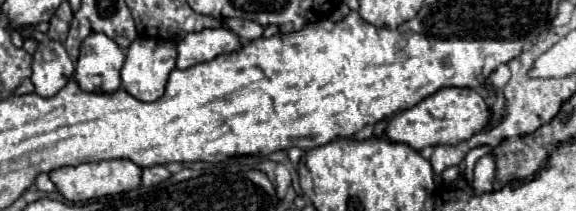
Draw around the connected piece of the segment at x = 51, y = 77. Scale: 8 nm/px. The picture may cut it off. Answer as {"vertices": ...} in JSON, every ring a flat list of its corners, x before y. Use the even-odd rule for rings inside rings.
{"vertices":[[49,40,49,42,41,44,37,54,33,56,33,76,31,76,31,80,33,80,35,92,39,96,53,96,53,94,57,94,67,84,67,80,71,80,73,72,75,72,75,66,73,66,73,62,71,62,71,58,65,52,61,42],[43,48,53,50,55,58,49,60,49,62,43,60,41,58,41,50]]}

